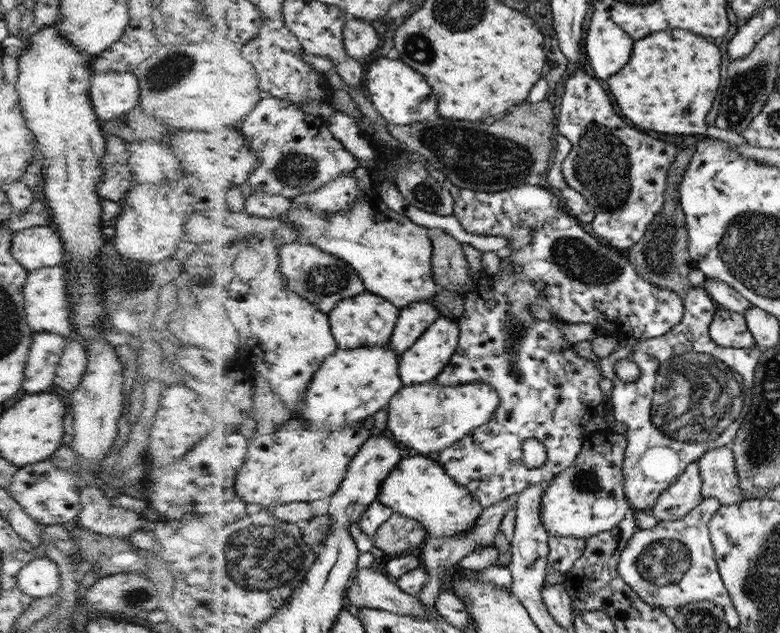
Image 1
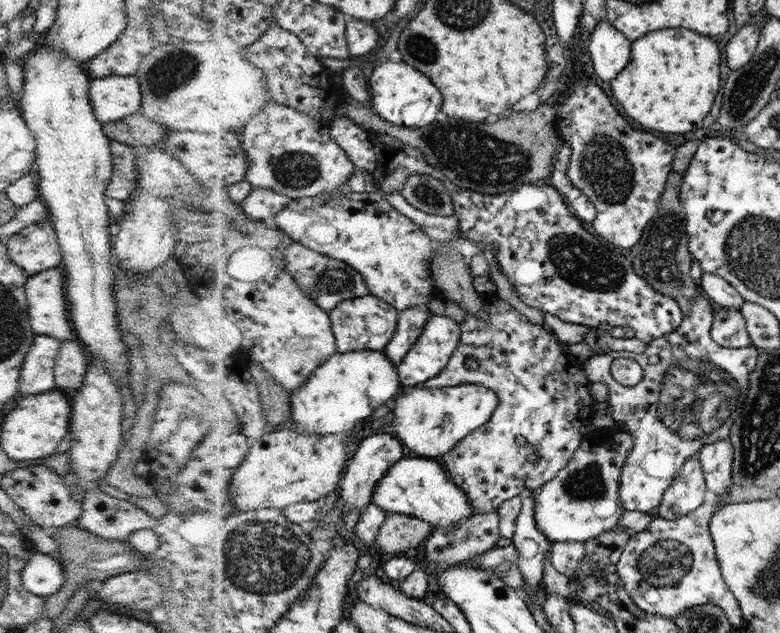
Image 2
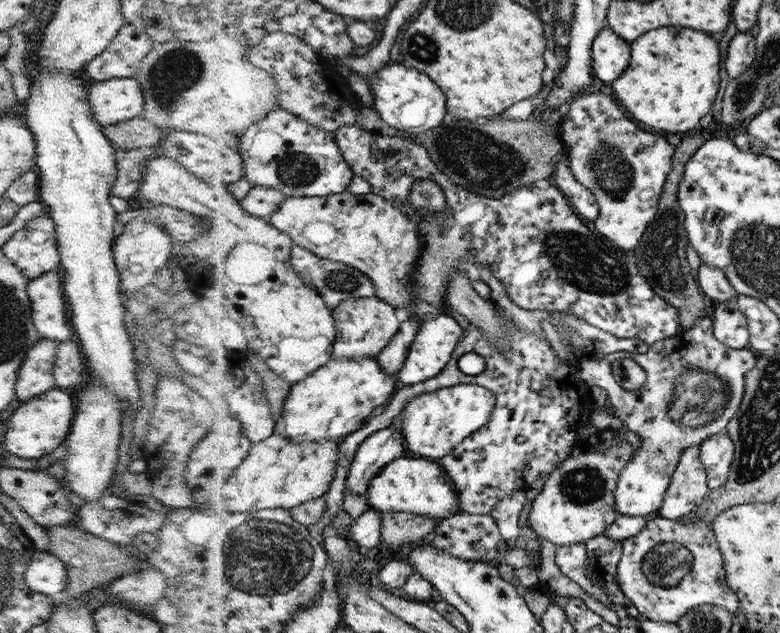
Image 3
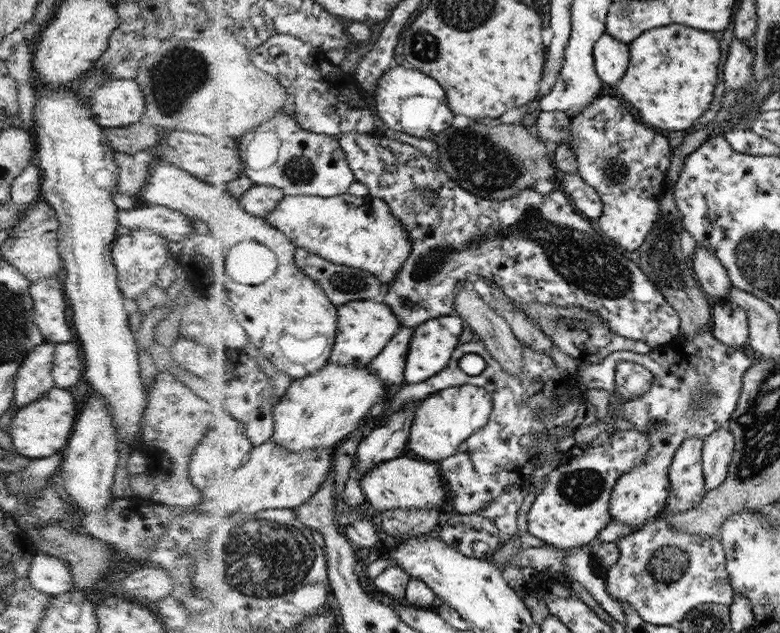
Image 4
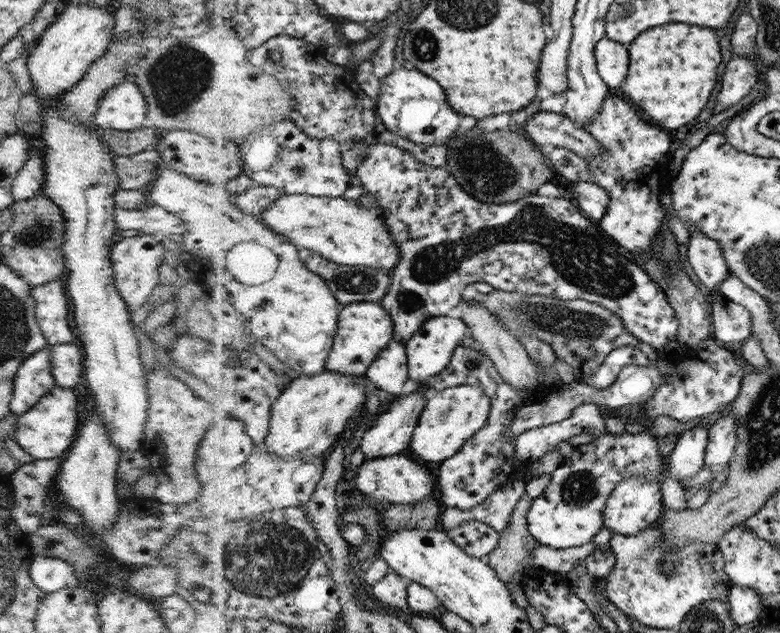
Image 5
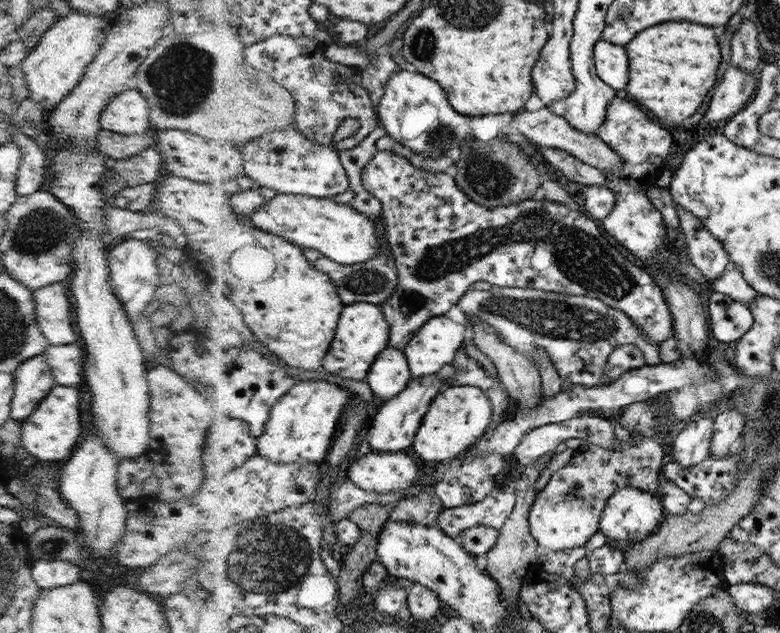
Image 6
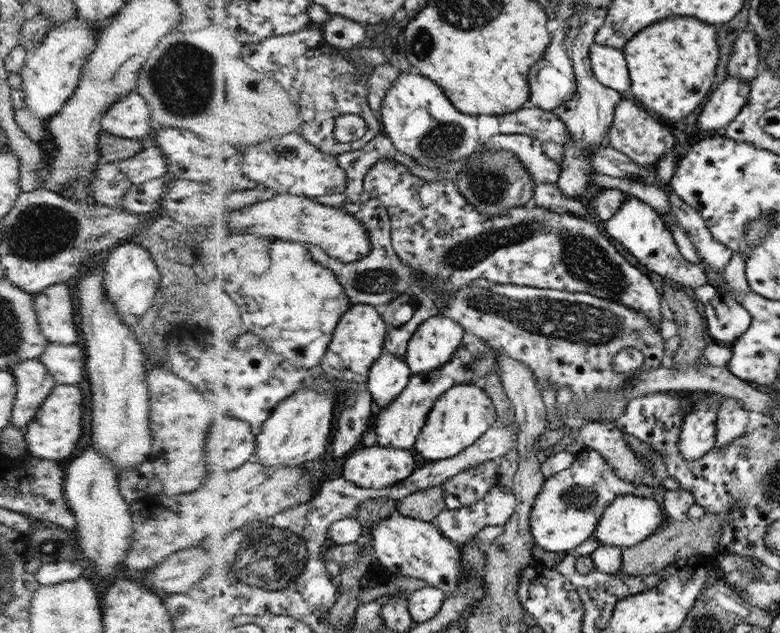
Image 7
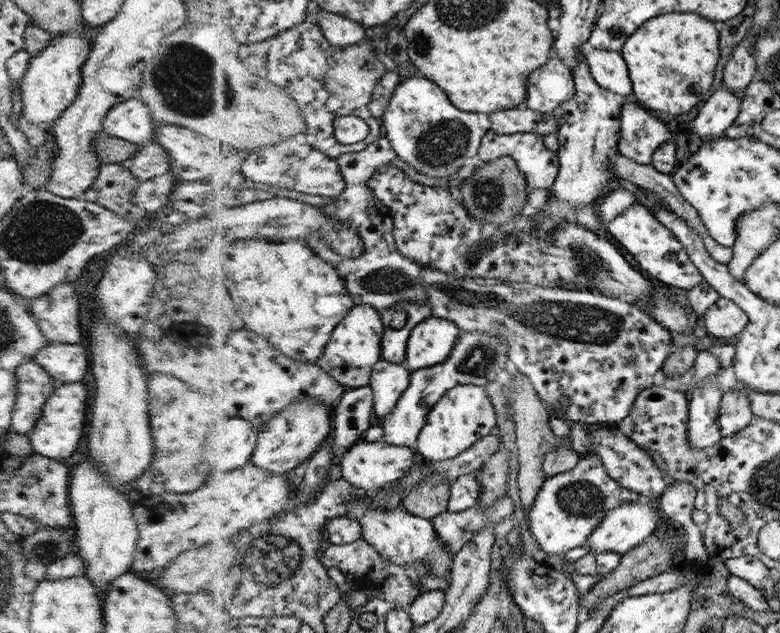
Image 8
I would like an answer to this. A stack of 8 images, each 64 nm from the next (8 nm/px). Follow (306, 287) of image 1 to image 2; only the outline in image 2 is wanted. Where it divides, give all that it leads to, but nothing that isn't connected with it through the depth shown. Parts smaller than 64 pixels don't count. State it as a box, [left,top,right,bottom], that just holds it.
[287,242,373,314]

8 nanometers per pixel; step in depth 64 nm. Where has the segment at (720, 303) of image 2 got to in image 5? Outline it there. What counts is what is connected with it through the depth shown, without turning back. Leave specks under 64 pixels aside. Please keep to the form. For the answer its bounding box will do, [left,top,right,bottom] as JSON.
[686,225,729,292]

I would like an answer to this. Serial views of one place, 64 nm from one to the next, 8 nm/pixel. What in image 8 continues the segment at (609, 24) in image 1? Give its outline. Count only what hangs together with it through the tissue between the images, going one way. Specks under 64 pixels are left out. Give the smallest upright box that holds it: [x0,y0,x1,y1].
[583,42,632,97]

